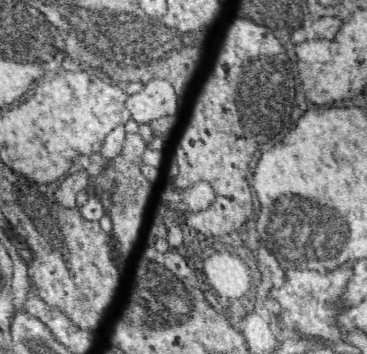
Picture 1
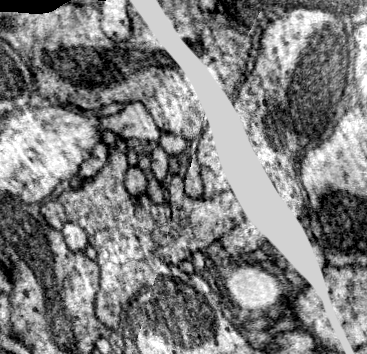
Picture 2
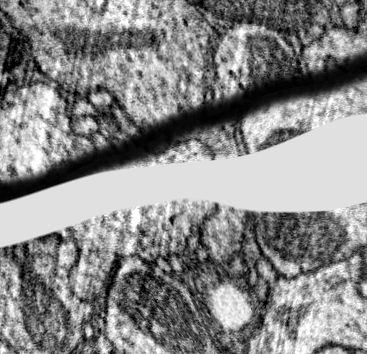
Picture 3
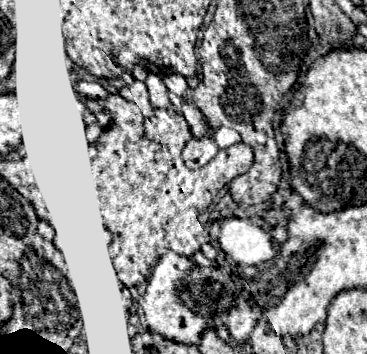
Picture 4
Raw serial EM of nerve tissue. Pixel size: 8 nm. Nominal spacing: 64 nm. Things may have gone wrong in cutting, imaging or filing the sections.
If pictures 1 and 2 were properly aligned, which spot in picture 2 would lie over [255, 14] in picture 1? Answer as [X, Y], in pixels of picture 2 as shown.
[317, 6]

